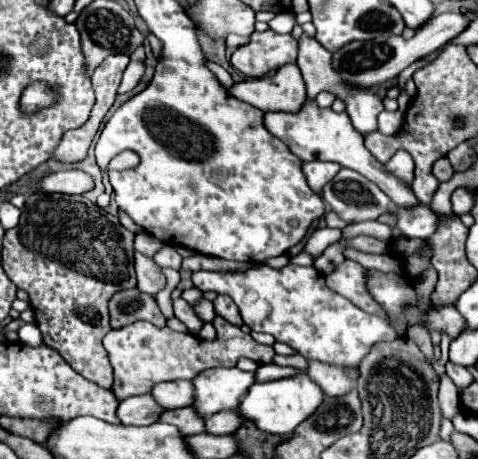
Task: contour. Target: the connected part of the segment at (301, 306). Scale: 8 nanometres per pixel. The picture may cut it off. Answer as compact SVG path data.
M261 265L243 273L195 271L193 285L201 291L217 291L233 297L243 323L249 325L251 331L271 333L277 341L291 345L305 359L357 367L371 345L397 339L397 333L385 319L361 311L349 299L331 291L315 267L287 265L283 269L273 269Z

